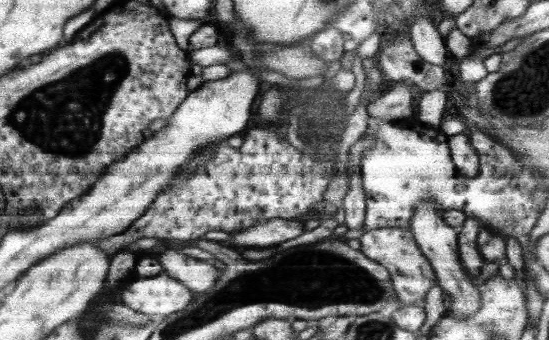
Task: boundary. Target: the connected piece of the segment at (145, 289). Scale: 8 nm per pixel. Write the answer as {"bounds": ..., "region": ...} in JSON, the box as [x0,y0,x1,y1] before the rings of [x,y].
{"bounds":[117,272,193,318],"region":[[[161,272],[151,279],[133,279],[117,295],[127,307],[155,318],[164,318],[189,306],[193,293],[183,283]]]}

